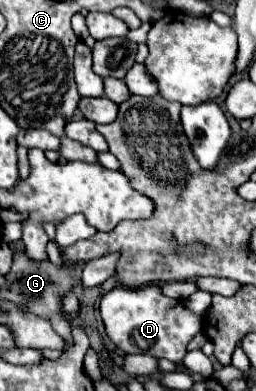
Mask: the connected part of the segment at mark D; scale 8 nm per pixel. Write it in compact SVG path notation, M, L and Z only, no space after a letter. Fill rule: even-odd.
M158 285L124 289L114 287L100 301L100 315L108 339L124 353L148 353L156 359L164 357L182 363L188 341L202 329L202 319L186 309L184 301L164 297ZM192 329L192 333L188 331Z

